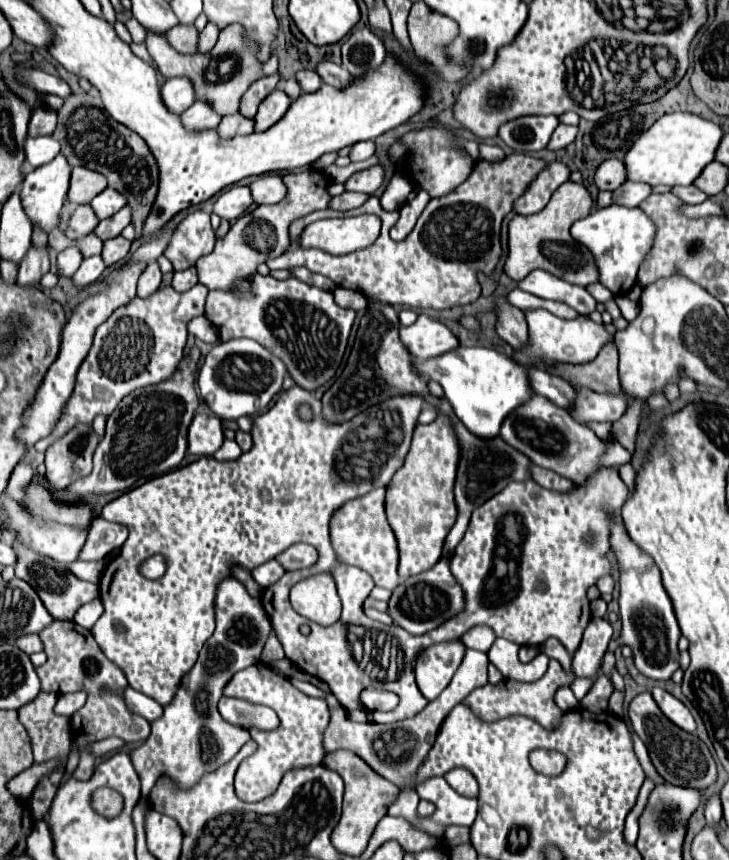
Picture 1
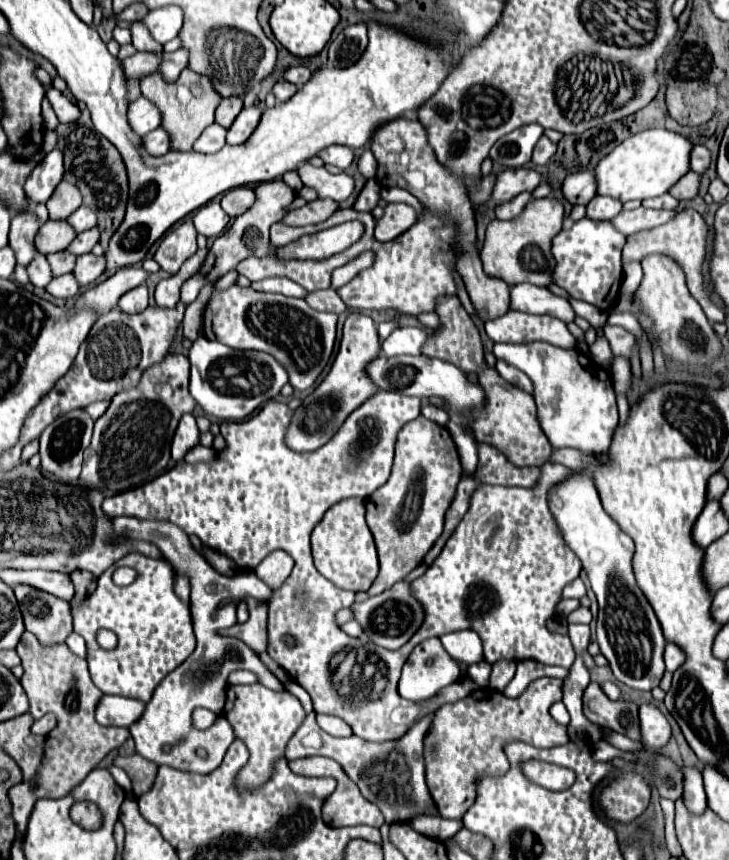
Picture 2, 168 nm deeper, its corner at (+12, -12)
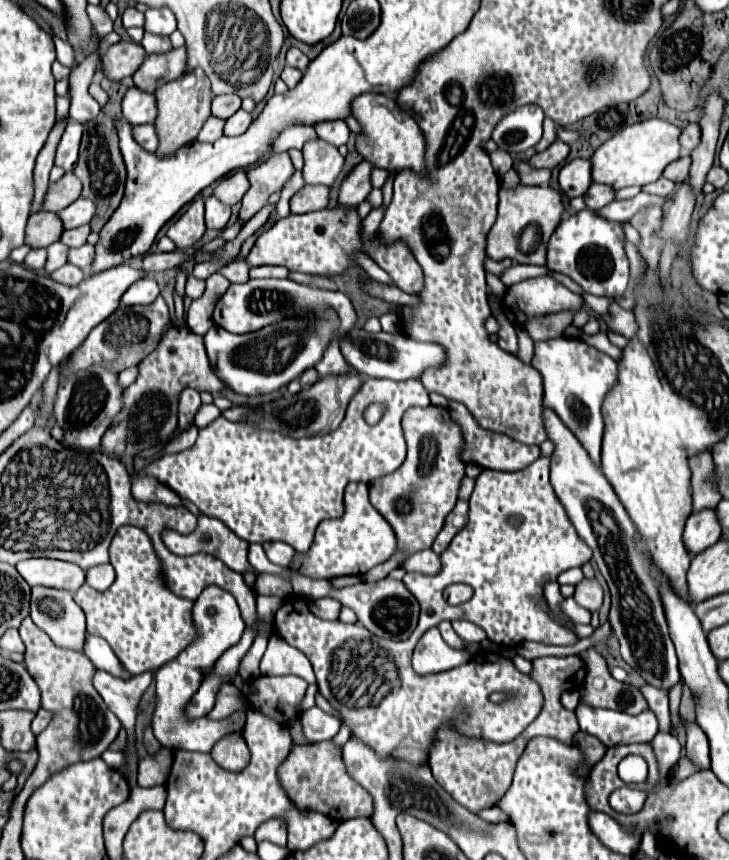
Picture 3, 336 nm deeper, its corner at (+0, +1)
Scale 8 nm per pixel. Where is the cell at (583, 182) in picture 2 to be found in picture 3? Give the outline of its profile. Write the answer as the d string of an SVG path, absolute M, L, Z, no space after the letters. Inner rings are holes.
M577 158L577 160L571 160L569 164L565 164L559 172L559 184L561 184L563 192L569 198L583 196L587 192L587 188L593 184L591 170L593 170L591 162L583 160L583 158Z

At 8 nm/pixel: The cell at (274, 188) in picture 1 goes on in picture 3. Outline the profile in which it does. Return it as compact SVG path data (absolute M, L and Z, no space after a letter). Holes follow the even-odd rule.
M239 170L239 172L231 174L229 178L221 180L221 182L217 184L213 196L217 196L219 200L223 200L225 204L233 206L233 204L237 204L237 202L245 196L245 192L249 190L249 186L251 186L251 184L249 184L247 172L245 172L245 170Z

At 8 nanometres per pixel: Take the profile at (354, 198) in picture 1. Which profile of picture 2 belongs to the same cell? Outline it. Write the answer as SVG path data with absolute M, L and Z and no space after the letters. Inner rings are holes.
M315 199L309 201L307 205L293 209L291 213L287 213L287 217L283 217L281 223L297 227L297 225L313 225L313 223L321 223L325 219L329 219L335 211L337 211L337 203L335 201L327 201L327 199Z

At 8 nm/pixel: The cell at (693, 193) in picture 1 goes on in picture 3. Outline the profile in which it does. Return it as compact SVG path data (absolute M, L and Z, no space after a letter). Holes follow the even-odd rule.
M659 178L657 182L643 186L643 192L649 192L649 194L657 194L657 196L665 196L665 198L669 198L669 196L675 192L675 188L677 188L675 182L667 180L667 178Z

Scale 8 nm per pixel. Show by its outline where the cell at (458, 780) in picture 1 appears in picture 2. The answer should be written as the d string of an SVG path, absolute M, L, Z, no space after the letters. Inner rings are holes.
M539 677L535 679L517 699L509 699L499 691L493 689L479 689L471 693L469 697L443 705L433 715L431 727L423 739L423 757L425 757L425 781L429 787L429 793L439 809L439 815L445 819L461 819L467 809L475 803L477 797L477 779L479 775L503 775L509 769L509 761L505 757L503 747L511 741L523 741L533 747L557 747L565 745L569 741L567 727L553 721L549 715L549 707L555 701L561 701L563 697L563 681L551 679L551 677Z

